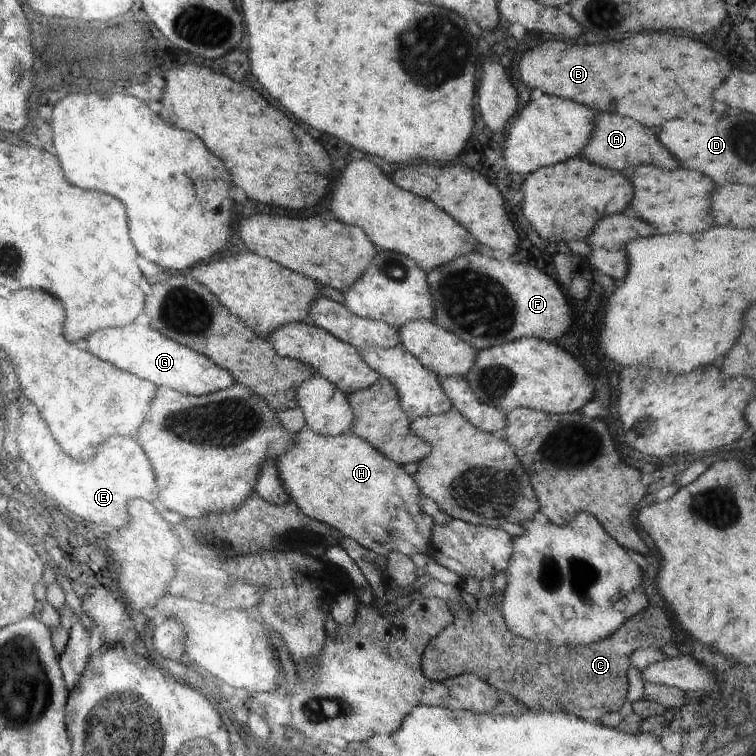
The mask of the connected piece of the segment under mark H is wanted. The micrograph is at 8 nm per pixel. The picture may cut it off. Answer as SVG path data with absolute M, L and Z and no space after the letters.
M303 428L296 433L294 438L292 438L292 446L290 446L290 450L286 452L286 456L278 462L277 469L278 472L280 472L280 480L282 480L284 488L288 490L290 498L300 506L300 510L306 516L328 524L328 526L338 530L342 536L348 536L349 538L352 538L352 540L356 540L356 542L358 542L360 546L366 548L366 550L370 550L370 552L374 552L374 554L378 554L378 556L386 557L387 554L392 551L411 556L414 554L427 553L428 550L432 548L432 527L434 520L420 508L419 503L421 493L418 484L414 484L414 482L416 482L414 476L408 476L408 474L406 474L406 478L404 478L405 473L403 466L396 464L394 460L390 460L390 458L386 458L386 456L382 456L380 450L376 450L372 444L364 442L364 439L354 435L352 432L346 432L344 434L339 434L338 436L326 436L316 434L308 428Z

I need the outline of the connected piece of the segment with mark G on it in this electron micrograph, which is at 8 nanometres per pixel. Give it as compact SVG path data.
M126 326L126 328L102 328L86 338L86 350L100 360L130 372L138 378L146 378L156 386L177 390L193 396L207 395L226 390L234 385L235 378L225 368L214 364L207 356L174 342L152 328Z

